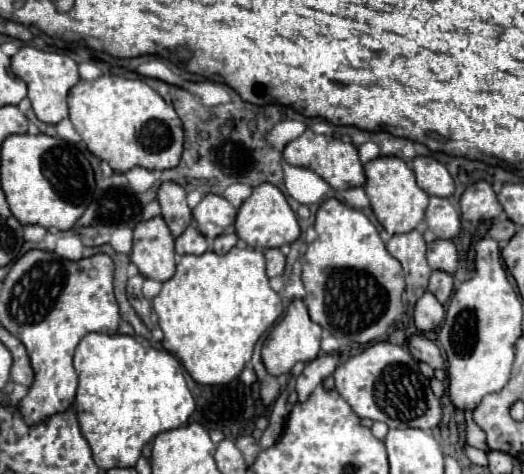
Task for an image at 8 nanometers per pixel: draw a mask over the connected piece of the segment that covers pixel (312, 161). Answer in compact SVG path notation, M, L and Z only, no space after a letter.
M307 128L297 140L291 140L285 150L283 150L283 158L293 164L293 166L301 166L301 168L313 168L327 184L331 184L335 190L343 190L343 200L347 206L351 208L367 208L369 206L369 198L365 194L363 188L353 188L353 186L363 186L365 184L365 172L363 172L363 164L377 158L381 154L379 146L375 142L365 142L365 144L357 148L349 142L343 142L339 138L333 136L323 136L323 134L315 134L311 128Z

